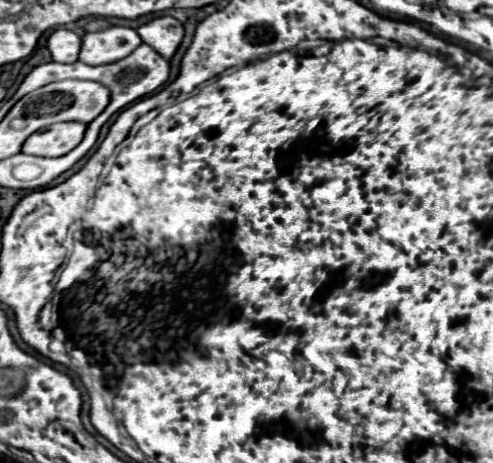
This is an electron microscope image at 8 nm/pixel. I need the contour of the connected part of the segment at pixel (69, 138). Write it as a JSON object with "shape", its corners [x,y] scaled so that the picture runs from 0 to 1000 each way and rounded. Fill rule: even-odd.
{"shape":[[[128,263],[112,268],[99,281],[71,285],[71,294],[59,294],[55,311],[47,311],[51,333],[67,337],[132,337],[144,328],[160,307],[168,302],[176,281],[176,268],[168,263]]]}

